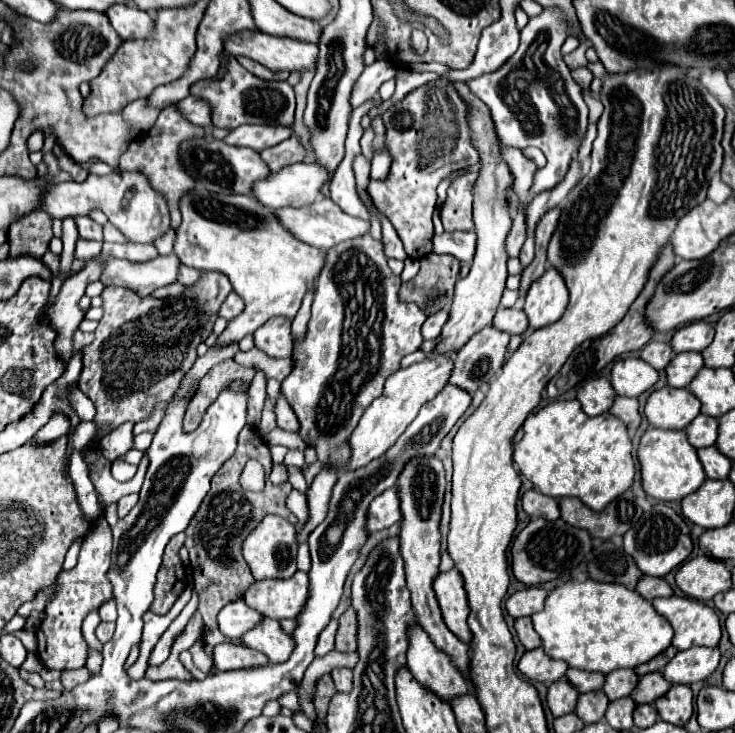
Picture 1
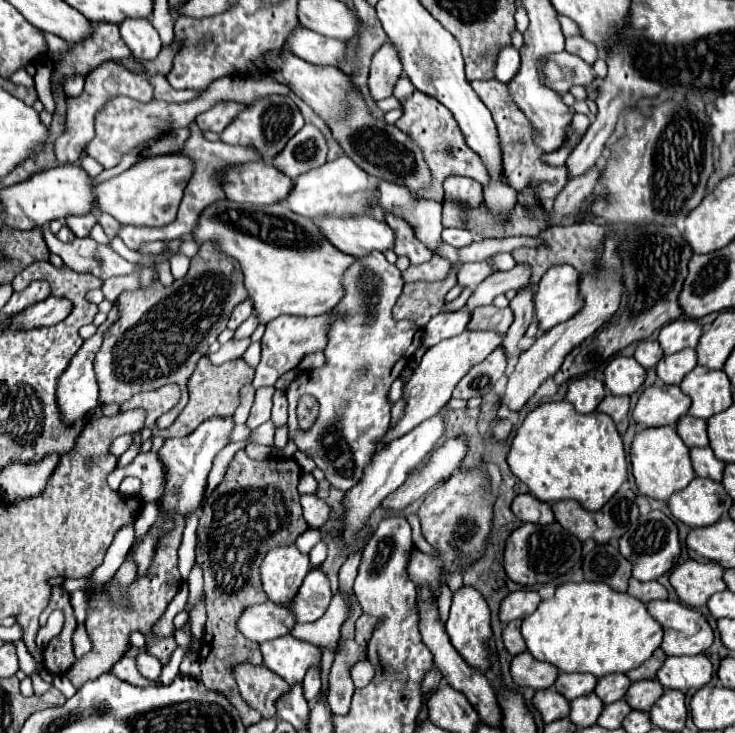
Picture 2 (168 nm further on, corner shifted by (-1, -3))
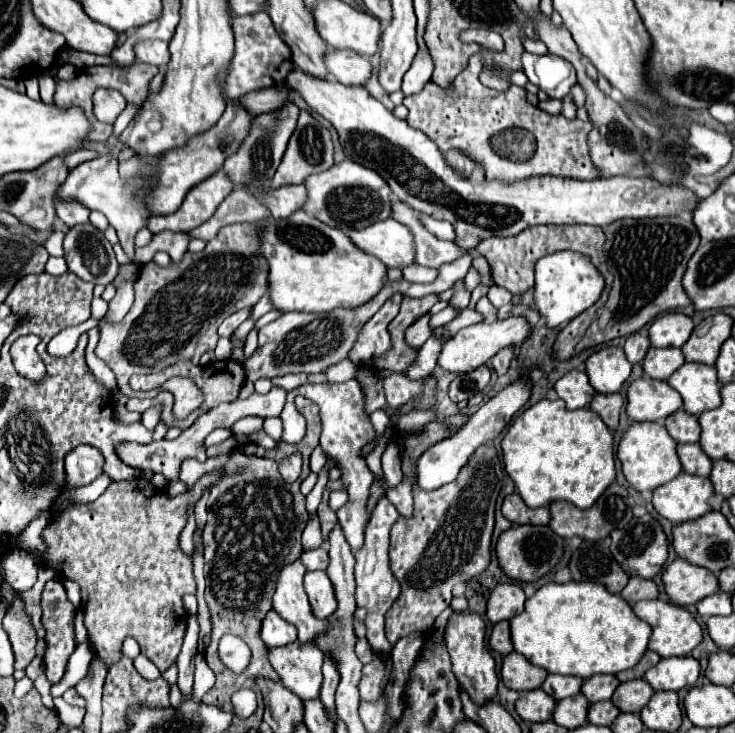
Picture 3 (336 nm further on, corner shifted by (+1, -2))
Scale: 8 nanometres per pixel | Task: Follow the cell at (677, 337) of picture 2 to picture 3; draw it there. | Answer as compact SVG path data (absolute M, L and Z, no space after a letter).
M681 312L657 316L649 326L649 340L655 348L681 348L693 332L693 320Z

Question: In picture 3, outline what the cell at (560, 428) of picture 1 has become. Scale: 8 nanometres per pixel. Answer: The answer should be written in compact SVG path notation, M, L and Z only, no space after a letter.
M541 400L521 412L509 426L501 450L505 470L529 508L547 506L553 500L567 500L587 510L615 480L611 432L593 410L567 410L563 400Z

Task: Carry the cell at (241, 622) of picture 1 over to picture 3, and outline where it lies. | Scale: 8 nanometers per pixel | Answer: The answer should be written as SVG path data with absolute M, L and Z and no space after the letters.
M271 610L265 616L263 628L261 628L261 638L269 648L277 648L277 646L285 646L289 642L295 642L297 632L293 630L293 624L285 622L275 610Z

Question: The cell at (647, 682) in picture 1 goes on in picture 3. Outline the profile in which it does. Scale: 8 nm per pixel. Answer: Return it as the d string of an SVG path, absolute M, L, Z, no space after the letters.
M629 680L629 682L623 682L623 684L617 686L617 690L613 692L611 702L621 712L639 714L641 708L649 702L651 696L653 696L653 690L645 680Z

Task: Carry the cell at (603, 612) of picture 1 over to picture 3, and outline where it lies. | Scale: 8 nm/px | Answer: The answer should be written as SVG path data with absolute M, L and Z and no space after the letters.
M549 582L549 584L541 586L531 598L527 598L525 610L521 614L513 616L509 620L509 626L511 626L511 642L513 642L515 652L523 654L531 664L535 664L539 668L545 668L551 674L571 674L571 676L579 676L579 678L591 678L593 674L617 674L621 670L629 670L631 666L635 666L641 660L641 654L647 650L647 642L649 642L649 636L651 636L651 626L647 622L643 622L641 618L637 618L633 614L633 608L619 594L607 592L605 586L601 586L597 582L565 582L565 584Z

